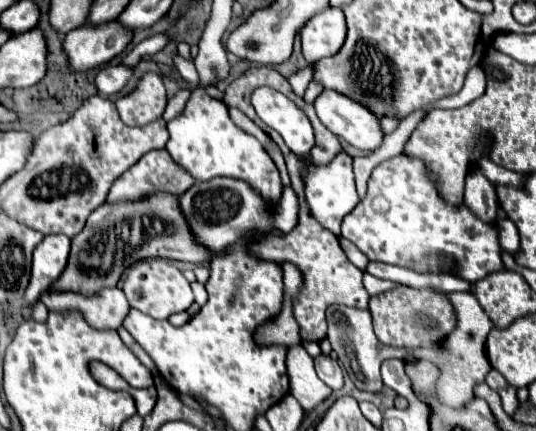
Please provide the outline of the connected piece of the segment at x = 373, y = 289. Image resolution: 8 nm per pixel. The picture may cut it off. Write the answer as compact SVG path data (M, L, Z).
M365 273L365 277L363 277L363 283L365 283L365 289L367 289L367 293L369 293L371 297L375 297L375 295L381 295L381 293L385 293L385 291L391 291L391 289L399 287L399 283L397 283L397 281L379 279L379 277L373 277L373 275L369 275L369 273Z

